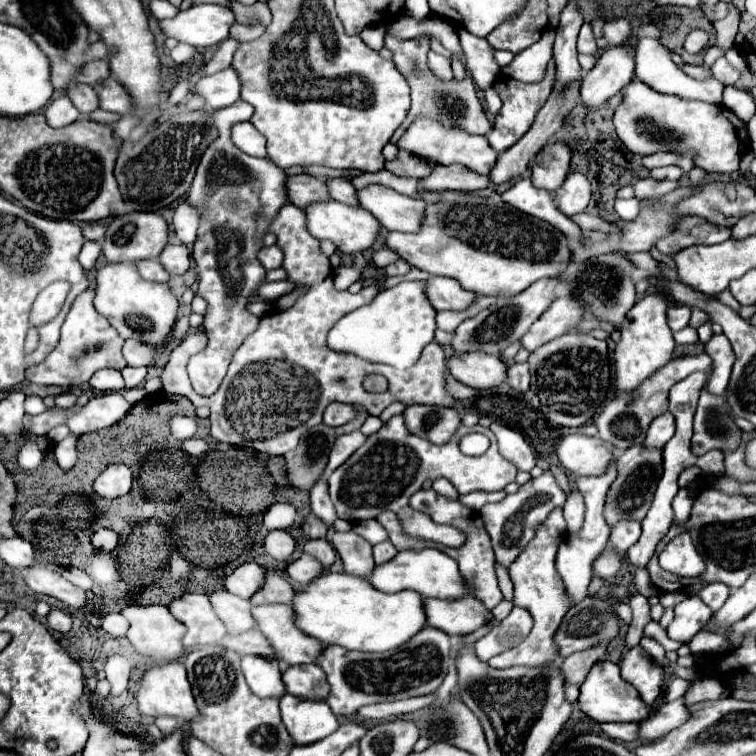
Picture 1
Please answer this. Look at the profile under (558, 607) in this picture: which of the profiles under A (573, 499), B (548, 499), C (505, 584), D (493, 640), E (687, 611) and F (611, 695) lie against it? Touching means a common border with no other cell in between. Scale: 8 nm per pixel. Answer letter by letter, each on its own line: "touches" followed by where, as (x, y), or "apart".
A: touches (565, 521)
B: touches (534, 534)
C: touches (511, 582)
D: touches (523, 639)
E: apart
F: apart

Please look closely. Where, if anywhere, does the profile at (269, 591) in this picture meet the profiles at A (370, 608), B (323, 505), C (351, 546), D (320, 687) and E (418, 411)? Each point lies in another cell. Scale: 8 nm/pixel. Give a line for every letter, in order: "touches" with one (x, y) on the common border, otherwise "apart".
A: touches (293, 597)
B: apart
C: apart
D: apart
E: apart

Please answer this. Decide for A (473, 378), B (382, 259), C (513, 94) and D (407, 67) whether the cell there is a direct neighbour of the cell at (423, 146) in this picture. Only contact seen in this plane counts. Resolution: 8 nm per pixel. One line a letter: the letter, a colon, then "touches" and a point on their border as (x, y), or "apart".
A: apart
B: apart
C: touches (490, 144)
D: touches (443, 124)

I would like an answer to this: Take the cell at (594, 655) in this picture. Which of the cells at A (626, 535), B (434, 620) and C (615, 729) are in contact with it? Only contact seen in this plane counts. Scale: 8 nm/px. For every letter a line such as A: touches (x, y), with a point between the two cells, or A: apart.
A: apart
B: apart
C: apart

